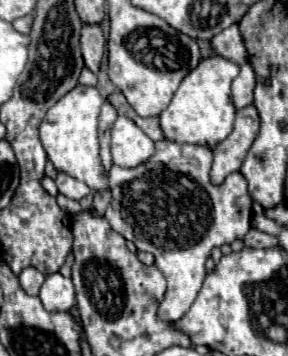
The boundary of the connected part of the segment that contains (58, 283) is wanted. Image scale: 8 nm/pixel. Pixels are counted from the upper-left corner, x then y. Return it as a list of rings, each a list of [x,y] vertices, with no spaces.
[[[60,273],[46,275],[46,281],[42,283],[38,297],[44,309],[48,311],[70,311],[76,303],[72,279],[66,279]]]

